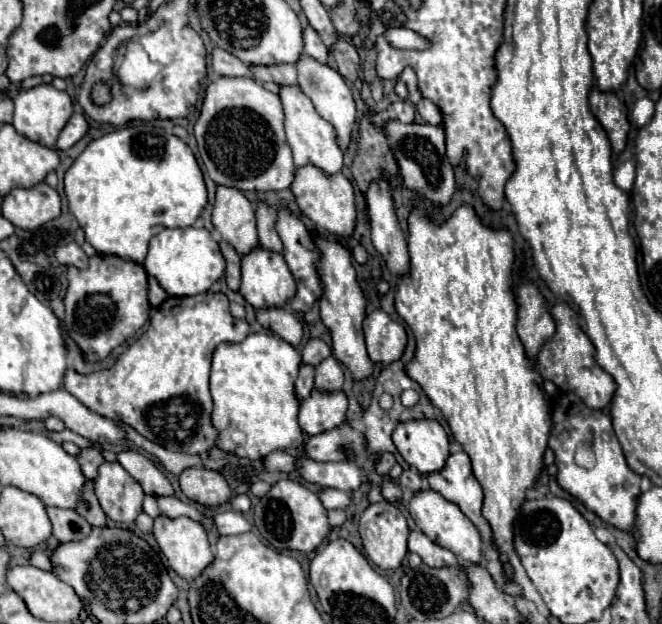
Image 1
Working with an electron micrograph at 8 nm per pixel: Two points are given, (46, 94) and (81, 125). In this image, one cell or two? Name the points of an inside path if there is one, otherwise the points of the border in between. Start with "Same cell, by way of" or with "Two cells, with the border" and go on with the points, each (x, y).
Two cells, with the border (57, 150), (56, 143), (58, 137), (60, 136), (62, 129), (64, 129), (66, 123), (70, 120), (70, 117), (73, 115), (73, 112), (75, 110)

